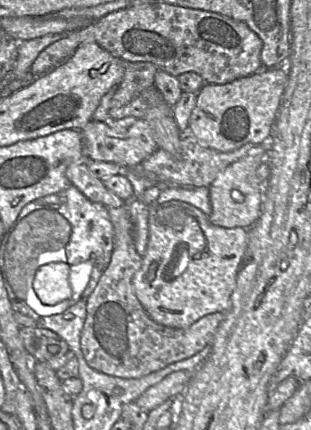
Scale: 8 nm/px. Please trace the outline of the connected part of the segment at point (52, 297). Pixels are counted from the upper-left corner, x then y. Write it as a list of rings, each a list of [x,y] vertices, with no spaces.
[[[64,263],[41,266],[33,280],[33,290],[45,305],[56,305],[72,296],[68,267]]]

